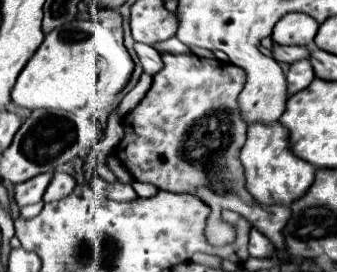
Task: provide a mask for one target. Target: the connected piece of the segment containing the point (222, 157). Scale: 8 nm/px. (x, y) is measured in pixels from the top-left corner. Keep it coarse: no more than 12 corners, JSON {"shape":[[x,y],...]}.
{"shape":[[164,53],[122,119],[136,181],[234,209],[284,251],[246,193],[246,71]]}

